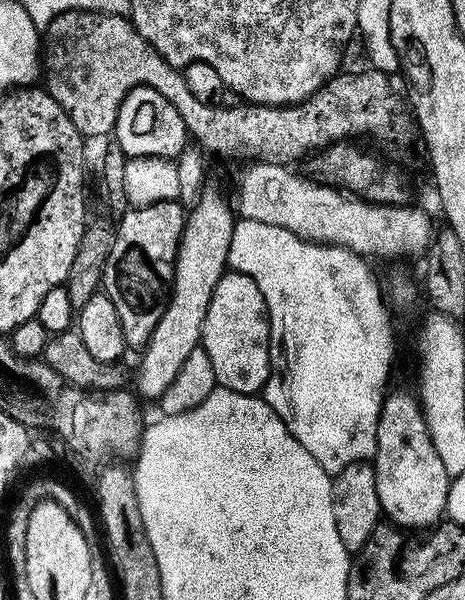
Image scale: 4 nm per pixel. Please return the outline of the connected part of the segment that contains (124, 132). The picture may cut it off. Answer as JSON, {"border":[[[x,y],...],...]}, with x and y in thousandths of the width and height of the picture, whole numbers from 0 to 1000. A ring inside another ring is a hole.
{"border":[[[292,145],[262,168],[254,182],[254,202],[245,220],[245,238],[267,250],[275,262],[320,258],[376,267],[406,237],[404,217],[396,212],[383,182],[348,162],[329,145]]]}

